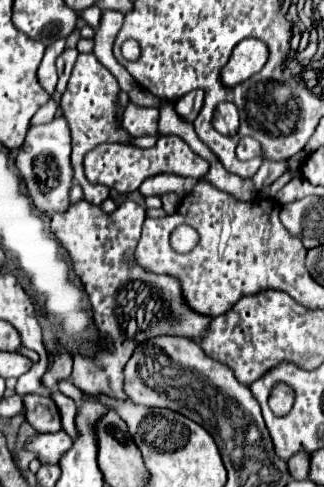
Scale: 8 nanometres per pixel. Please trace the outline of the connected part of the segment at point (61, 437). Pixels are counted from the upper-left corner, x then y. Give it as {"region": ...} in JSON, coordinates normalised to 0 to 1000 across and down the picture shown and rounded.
{"region":[[[194,887],[170,891],[114,891],[77,908],[77,924],[102,928],[127,953],[182,953],[194,928],[225,916],[225,903]]]}

